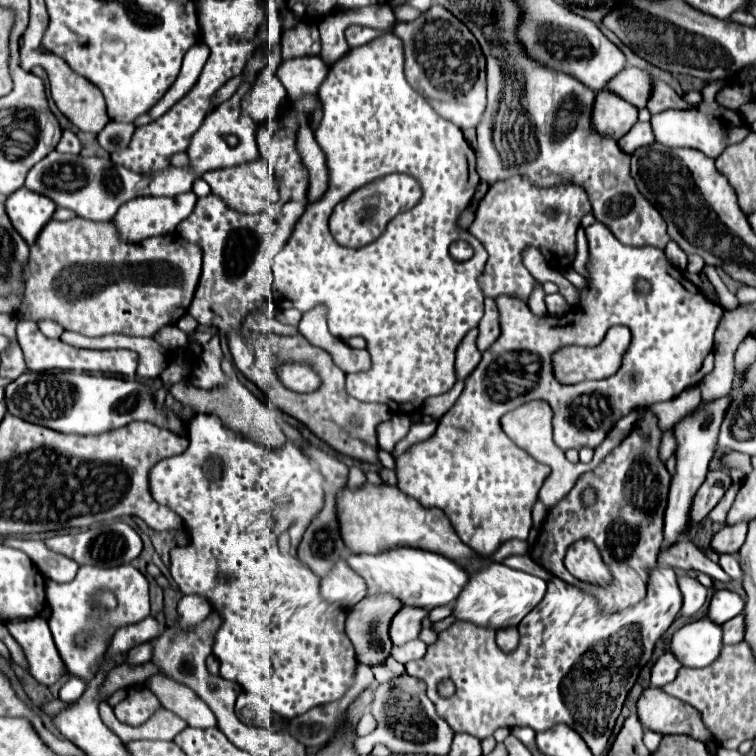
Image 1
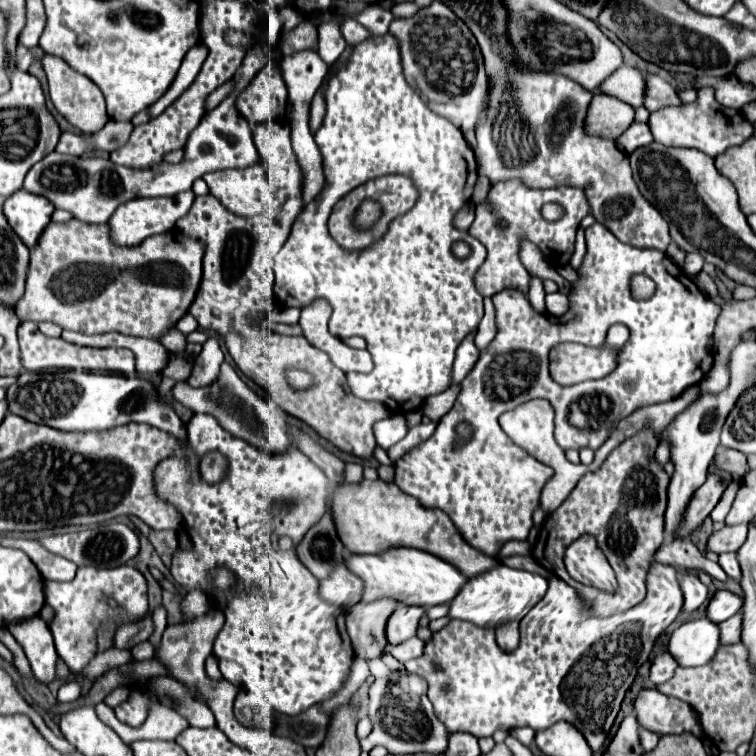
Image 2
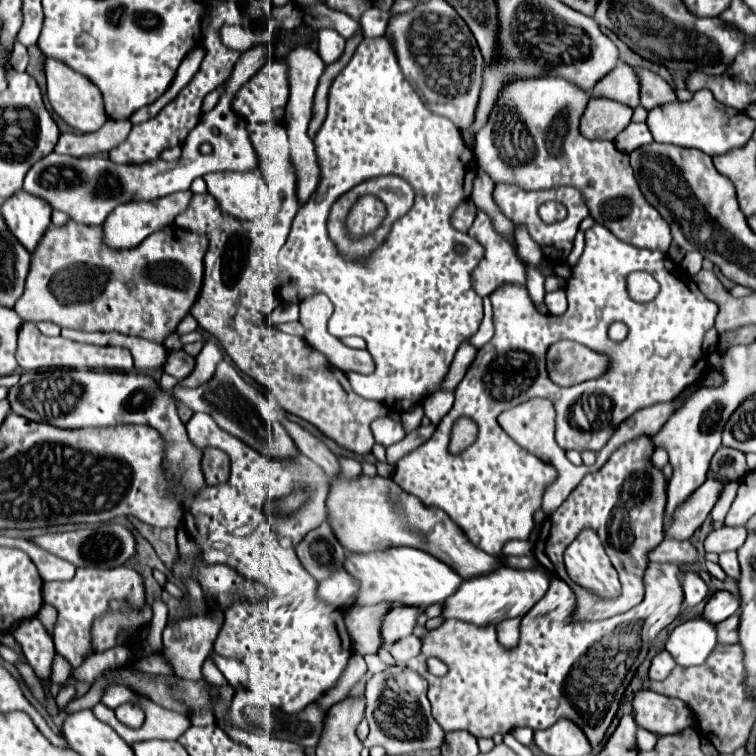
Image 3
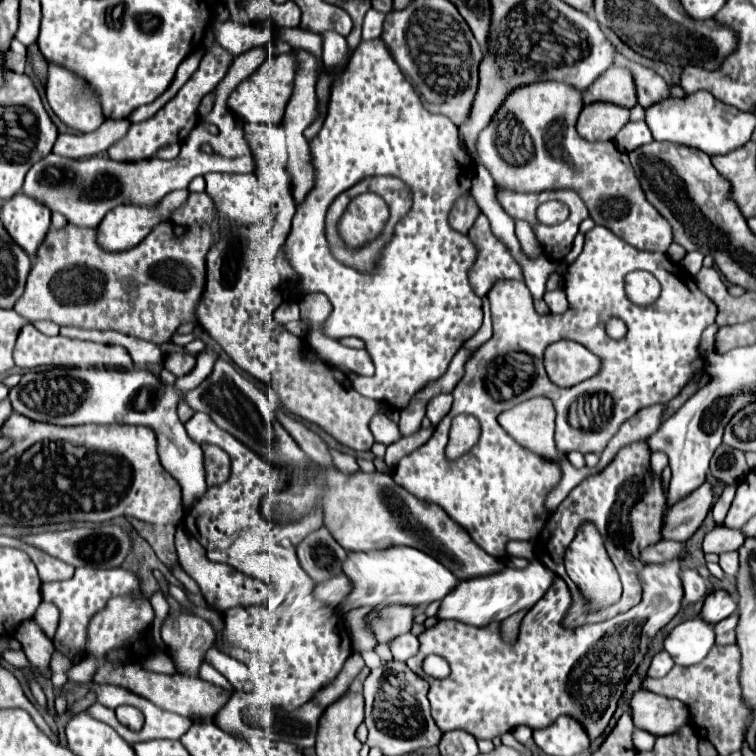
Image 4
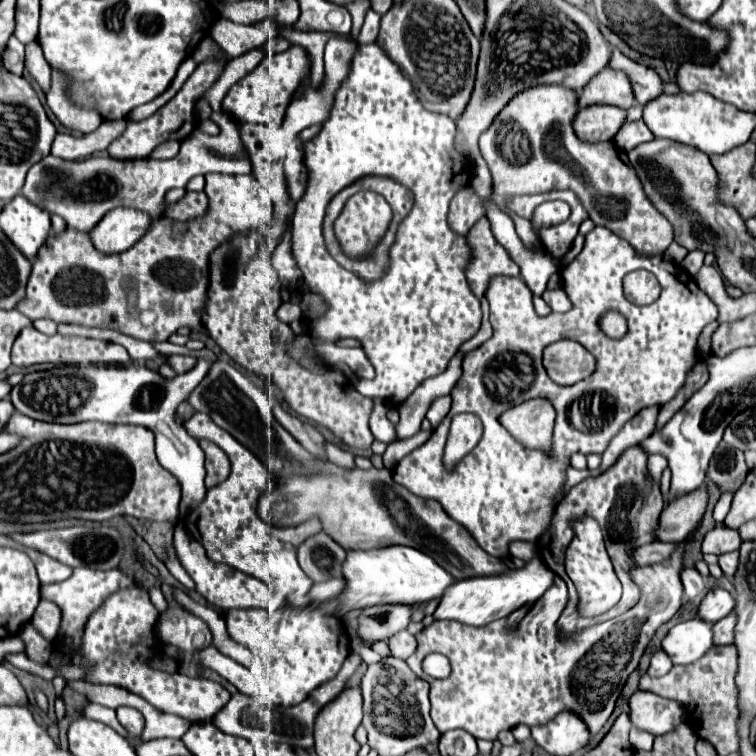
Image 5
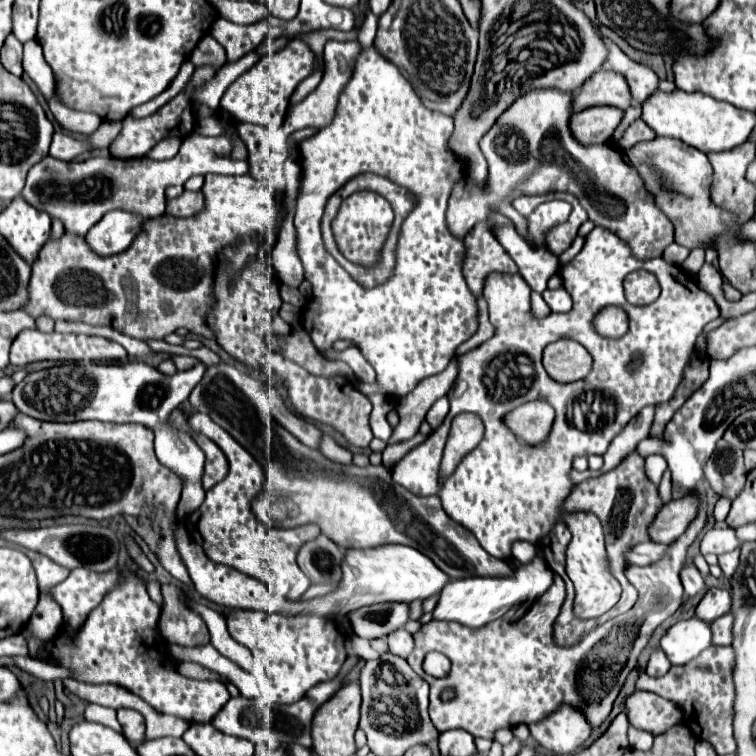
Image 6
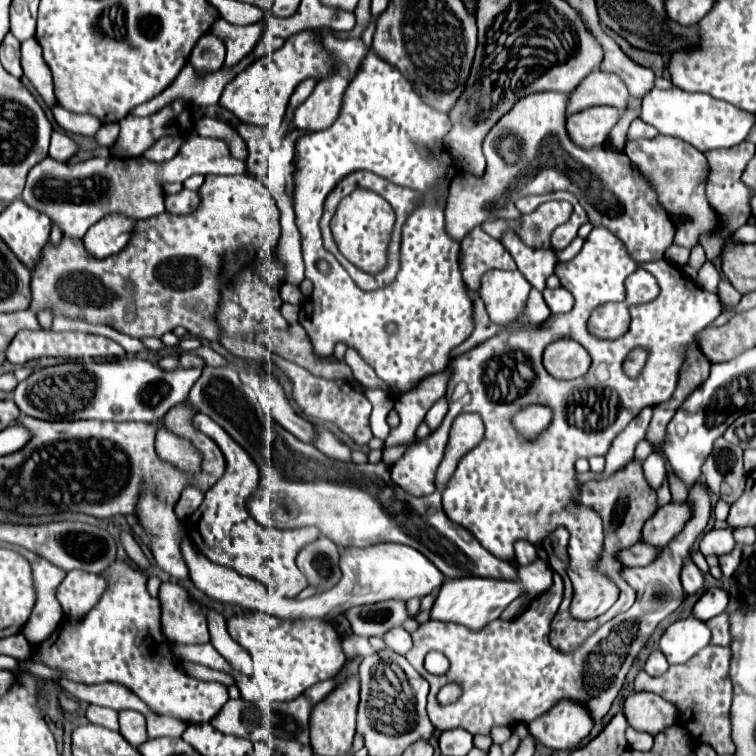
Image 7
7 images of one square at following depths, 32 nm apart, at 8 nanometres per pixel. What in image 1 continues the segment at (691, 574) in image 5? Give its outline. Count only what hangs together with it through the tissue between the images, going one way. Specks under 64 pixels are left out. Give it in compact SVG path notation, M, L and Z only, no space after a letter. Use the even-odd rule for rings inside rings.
M680 576L678 586L680 586L682 598L684 598L680 614L694 616L706 602L706 588L696 578L690 578L690 576Z

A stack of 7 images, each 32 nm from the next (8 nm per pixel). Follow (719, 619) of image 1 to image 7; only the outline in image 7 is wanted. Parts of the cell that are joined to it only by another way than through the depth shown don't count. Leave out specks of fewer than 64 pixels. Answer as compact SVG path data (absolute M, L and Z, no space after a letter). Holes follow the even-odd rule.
M708 588L702 598L694 604L694 616L698 620L710 620L712 616L718 616L722 612L726 612L728 608L728 592L722 588Z

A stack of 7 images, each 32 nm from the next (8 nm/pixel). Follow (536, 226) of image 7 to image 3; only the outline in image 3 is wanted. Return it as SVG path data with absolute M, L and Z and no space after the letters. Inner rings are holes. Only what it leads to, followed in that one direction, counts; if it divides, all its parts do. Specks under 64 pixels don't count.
M546 202L540 206L540 218L546 220L546 222L558 222L566 216L564 212L564 206L558 204L558 202Z

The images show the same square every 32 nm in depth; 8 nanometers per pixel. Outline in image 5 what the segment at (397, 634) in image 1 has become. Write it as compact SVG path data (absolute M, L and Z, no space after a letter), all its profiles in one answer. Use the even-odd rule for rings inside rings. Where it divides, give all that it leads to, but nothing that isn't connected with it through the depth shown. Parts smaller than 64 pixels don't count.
M374 606L360 616L360 632L370 640L388 640L390 636L406 630L410 618L412 608L408 606Z

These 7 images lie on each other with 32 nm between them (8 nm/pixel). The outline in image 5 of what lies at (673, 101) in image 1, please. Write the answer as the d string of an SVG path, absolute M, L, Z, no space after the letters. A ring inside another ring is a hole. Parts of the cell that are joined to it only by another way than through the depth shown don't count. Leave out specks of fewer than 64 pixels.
M614 48L610 66L628 72L628 76L632 80L632 86L634 86L634 96L636 96L638 104L646 106L650 100L654 100L660 94L664 94L664 82L652 68L648 68L644 64L638 64L638 62L632 62L630 58L626 58L616 48Z

